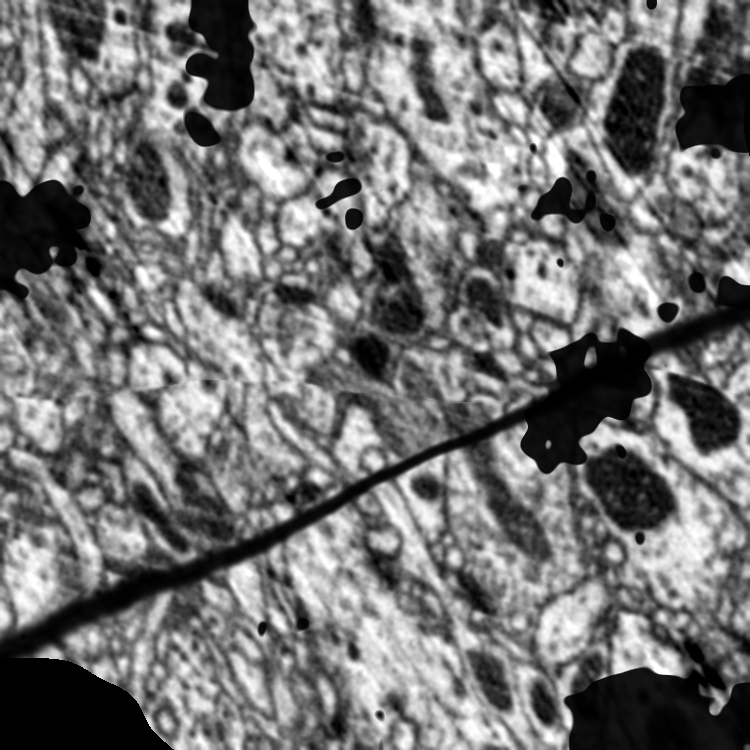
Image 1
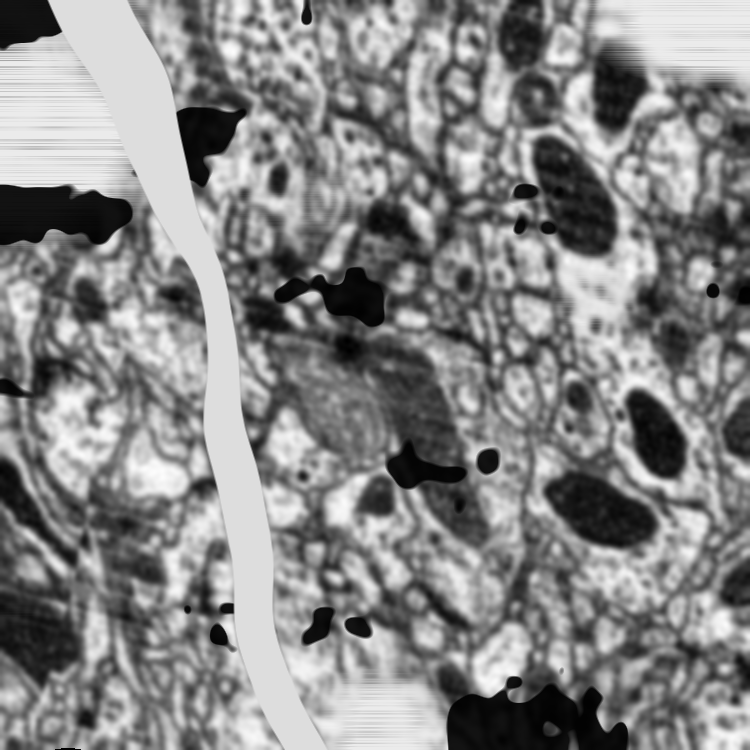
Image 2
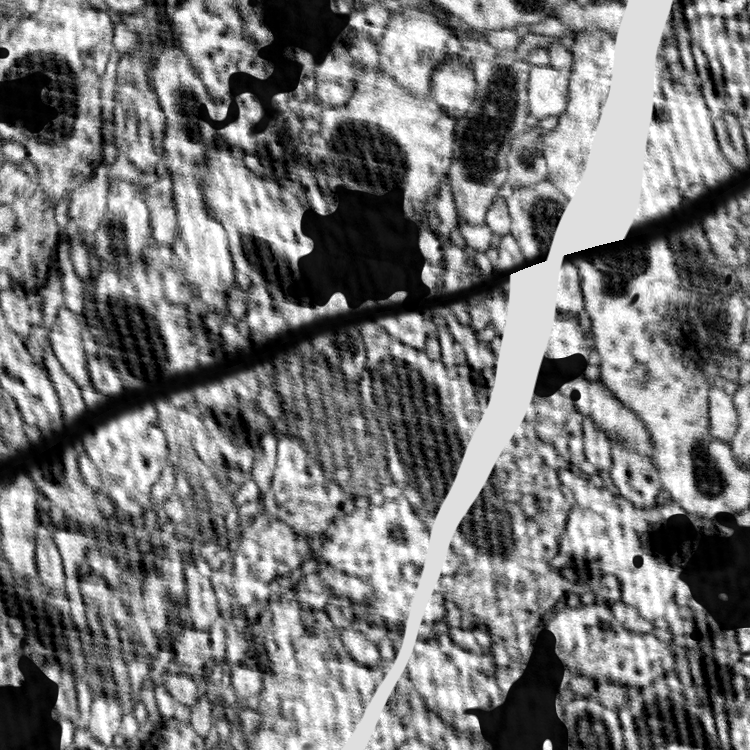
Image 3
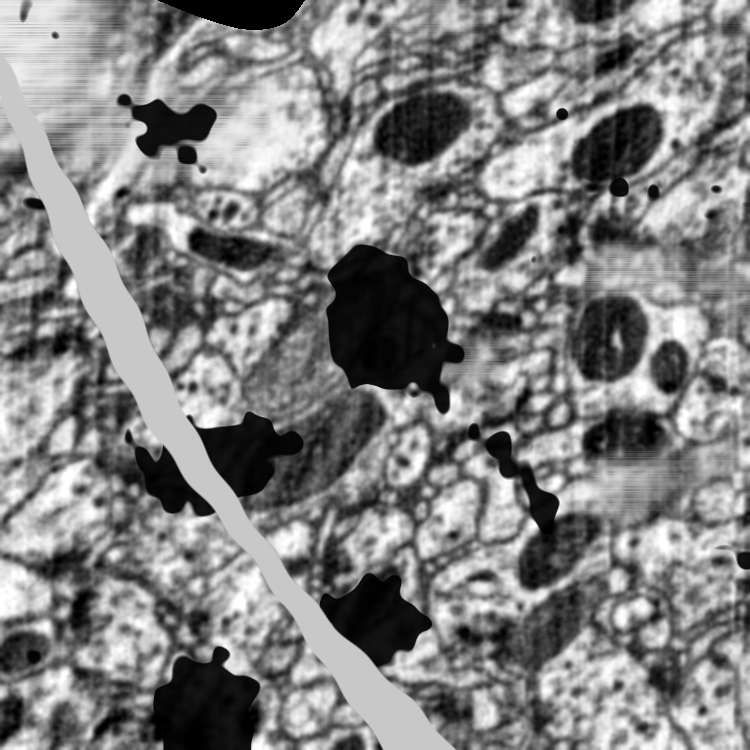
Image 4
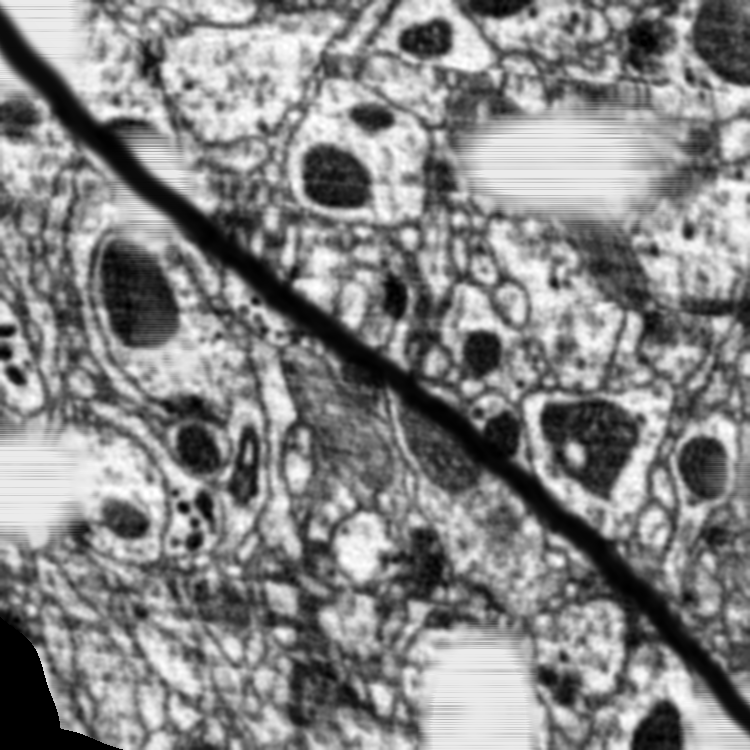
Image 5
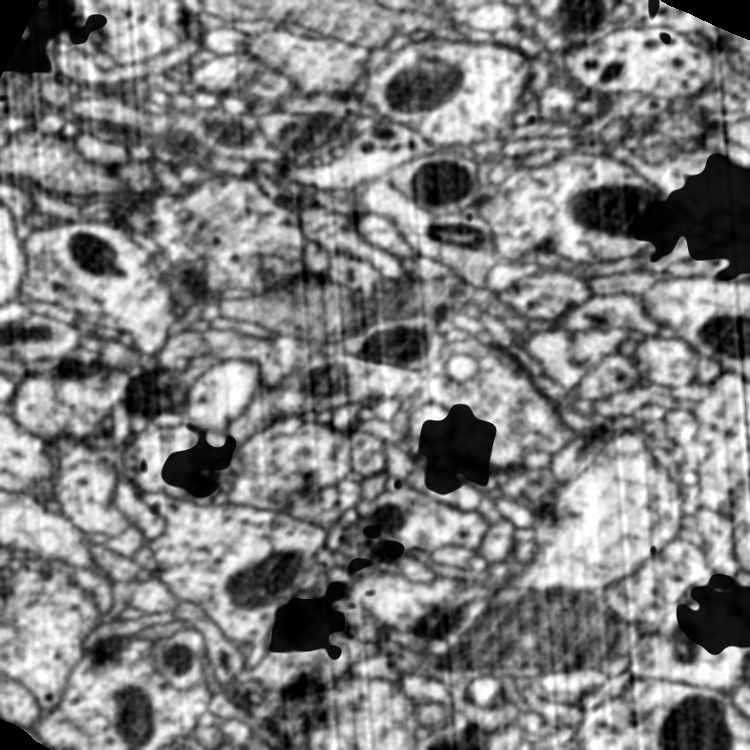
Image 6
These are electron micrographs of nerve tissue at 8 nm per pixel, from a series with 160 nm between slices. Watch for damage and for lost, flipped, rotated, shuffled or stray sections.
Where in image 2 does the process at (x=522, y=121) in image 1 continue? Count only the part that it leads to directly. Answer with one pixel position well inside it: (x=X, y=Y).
(x=462, y=84)

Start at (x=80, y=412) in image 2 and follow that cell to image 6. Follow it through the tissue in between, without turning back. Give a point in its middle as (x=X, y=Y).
(x=461, y=93)

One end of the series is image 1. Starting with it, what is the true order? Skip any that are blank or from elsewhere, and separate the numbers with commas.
1, 2, 3, 4, 5, 6

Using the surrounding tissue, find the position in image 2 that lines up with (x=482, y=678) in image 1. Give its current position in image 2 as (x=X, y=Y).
(x=440, y=687)

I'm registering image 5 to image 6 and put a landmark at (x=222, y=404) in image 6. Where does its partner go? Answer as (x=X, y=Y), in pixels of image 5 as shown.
(x=503, y=515)

